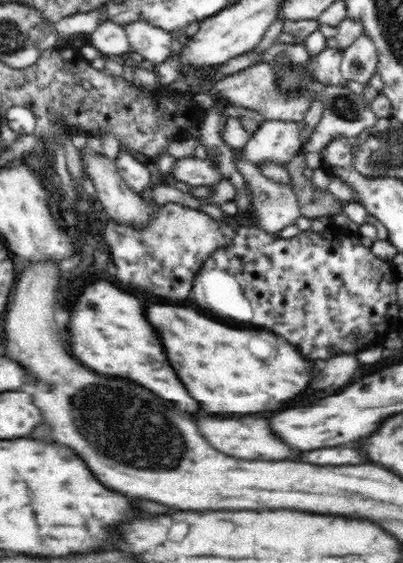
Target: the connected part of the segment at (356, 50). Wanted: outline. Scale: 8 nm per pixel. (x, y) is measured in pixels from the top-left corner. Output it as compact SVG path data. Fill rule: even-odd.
M361 34L353 44L345 48L342 55L340 69L345 82L359 82L367 91L371 76L378 72L379 55L374 42L366 34Z

